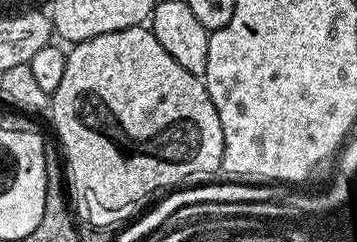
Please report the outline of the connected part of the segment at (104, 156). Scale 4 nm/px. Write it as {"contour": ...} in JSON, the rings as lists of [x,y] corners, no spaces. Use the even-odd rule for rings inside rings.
{"contour":[[[137,26],[134,28],[127,28],[126,30],[114,30],[110,34],[98,34],[98,38],[90,38],[89,40],[83,40],[81,44],[72,44],[66,52],[66,71],[62,73],[62,82],[58,82],[58,90],[54,90],[50,93],[50,117],[52,116],[52,128],[54,131],[55,139],[60,141],[60,151],[62,153],[62,163],[64,165],[64,171],[66,173],[66,188],[70,193],[71,203],[74,205],[75,211],[80,211],[80,216],[85,221],[83,222],[88,226],[116,226],[121,222],[127,221],[128,208],[132,208],[135,204],[143,202],[147,196],[155,197],[156,191],[159,188],[163,190],[172,190],[177,186],[183,185],[191,176],[200,176],[203,172],[220,172],[224,162],[224,139],[222,138],[222,122],[218,122],[218,114],[214,110],[214,102],[210,102],[210,94],[206,90],[203,79],[201,77],[190,74],[190,70],[184,69],[182,66],[178,66],[178,62],[174,62],[174,58],[170,58],[170,54],[166,54],[166,50],[162,50],[162,42],[158,42],[158,38],[154,38],[151,27]]]}

